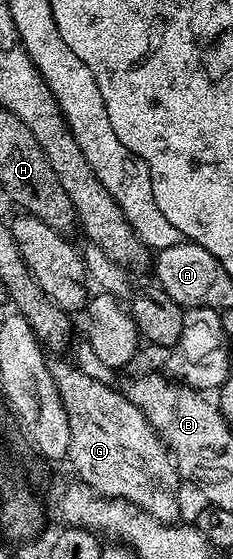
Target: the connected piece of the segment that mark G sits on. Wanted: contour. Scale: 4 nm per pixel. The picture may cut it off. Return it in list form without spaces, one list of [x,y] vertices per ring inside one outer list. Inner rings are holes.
[[[65,360],[50,361],[49,371],[53,374],[67,412],[71,430],[68,461],[73,462],[76,477],[107,498],[124,498],[126,502],[137,506],[142,513],[150,514],[155,520],[176,523],[177,513],[181,510],[180,504],[177,503],[179,475],[165,442],[146,420],[143,412],[129,401],[122,391],[120,394],[112,385],[105,385],[99,379],[85,375],[72,361],[61,361]]]

